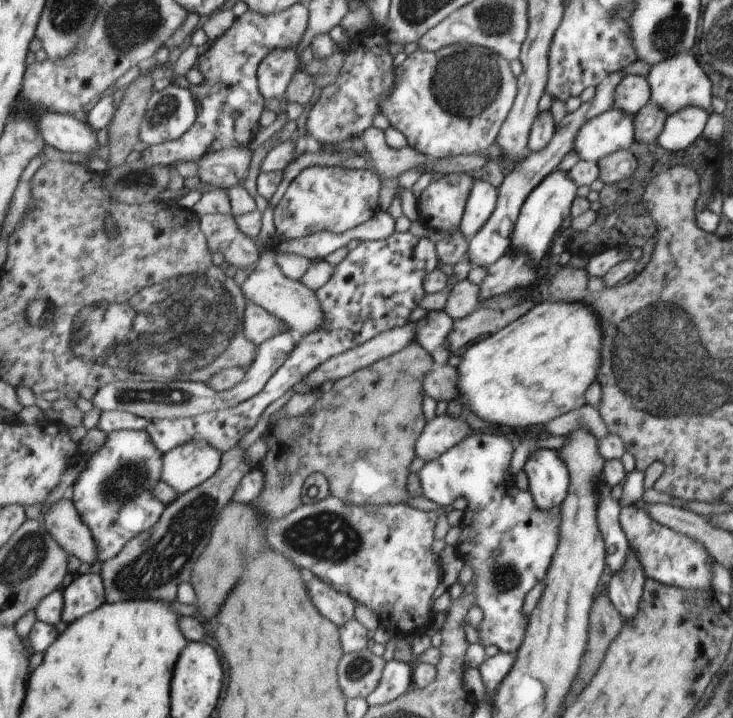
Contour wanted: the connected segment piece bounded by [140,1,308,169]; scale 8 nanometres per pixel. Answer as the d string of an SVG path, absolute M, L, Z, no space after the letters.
M302 1L278 14L262 16L247 10L235 18L234 24L197 58L203 82L188 88L199 106L192 128L176 140L146 147L140 160L150 166L172 169L176 162L198 162L220 149L247 147L258 133L258 118L264 108L264 102L260 102L258 66L276 48L297 48L306 34L306 24L308 10Z

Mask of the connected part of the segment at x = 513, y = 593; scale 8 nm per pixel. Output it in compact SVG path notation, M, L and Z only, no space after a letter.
M473 432L464 437L456 446L449 448L440 458L424 463L419 471L423 494L438 504L448 504L448 498L464 498L468 505L461 520L460 538L457 552L464 564L471 564L474 576L474 596L476 606L483 612L478 630L479 643L482 646L496 646L500 652L515 654L523 646L529 626L529 617L524 604L528 592L542 582L546 576L546 566L555 555L561 543L563 517L560 508L540 510L529 490L520 490L514 482L506 482L506 472L510 470L514 446L502 434Z

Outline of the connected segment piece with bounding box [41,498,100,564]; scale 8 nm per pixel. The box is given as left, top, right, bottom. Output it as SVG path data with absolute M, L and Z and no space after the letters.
M63 498L52 504L41 519L56 542L60 542L69 553L88 564L100 561L100 548L95 532L92 532L73 499Z

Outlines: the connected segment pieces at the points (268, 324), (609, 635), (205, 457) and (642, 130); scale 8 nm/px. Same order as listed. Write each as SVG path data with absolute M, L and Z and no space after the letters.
M247 301L246 314L244 315L244 333L247 339L259 345L278 334L288 330L285 324L278 317L266 312L254 302Z
M606 594L596 596L591 610L591 639L588 640L588 652L593 654L585 657L584 668L580 668L585 675L580 675L580 680L576 680L576 692L570 691L573 697L577 697L590 684L608 646L612 644L612 640L620 630L622 630L622 618L620 614L616 614L616 608L610 604Z
M193 440L164 455L164 482L178 494L206 483L222 466L222 453L204 440Z
M652 100L634 115L634 139L648 145L655 145L664 128L668 114L656 106Z

